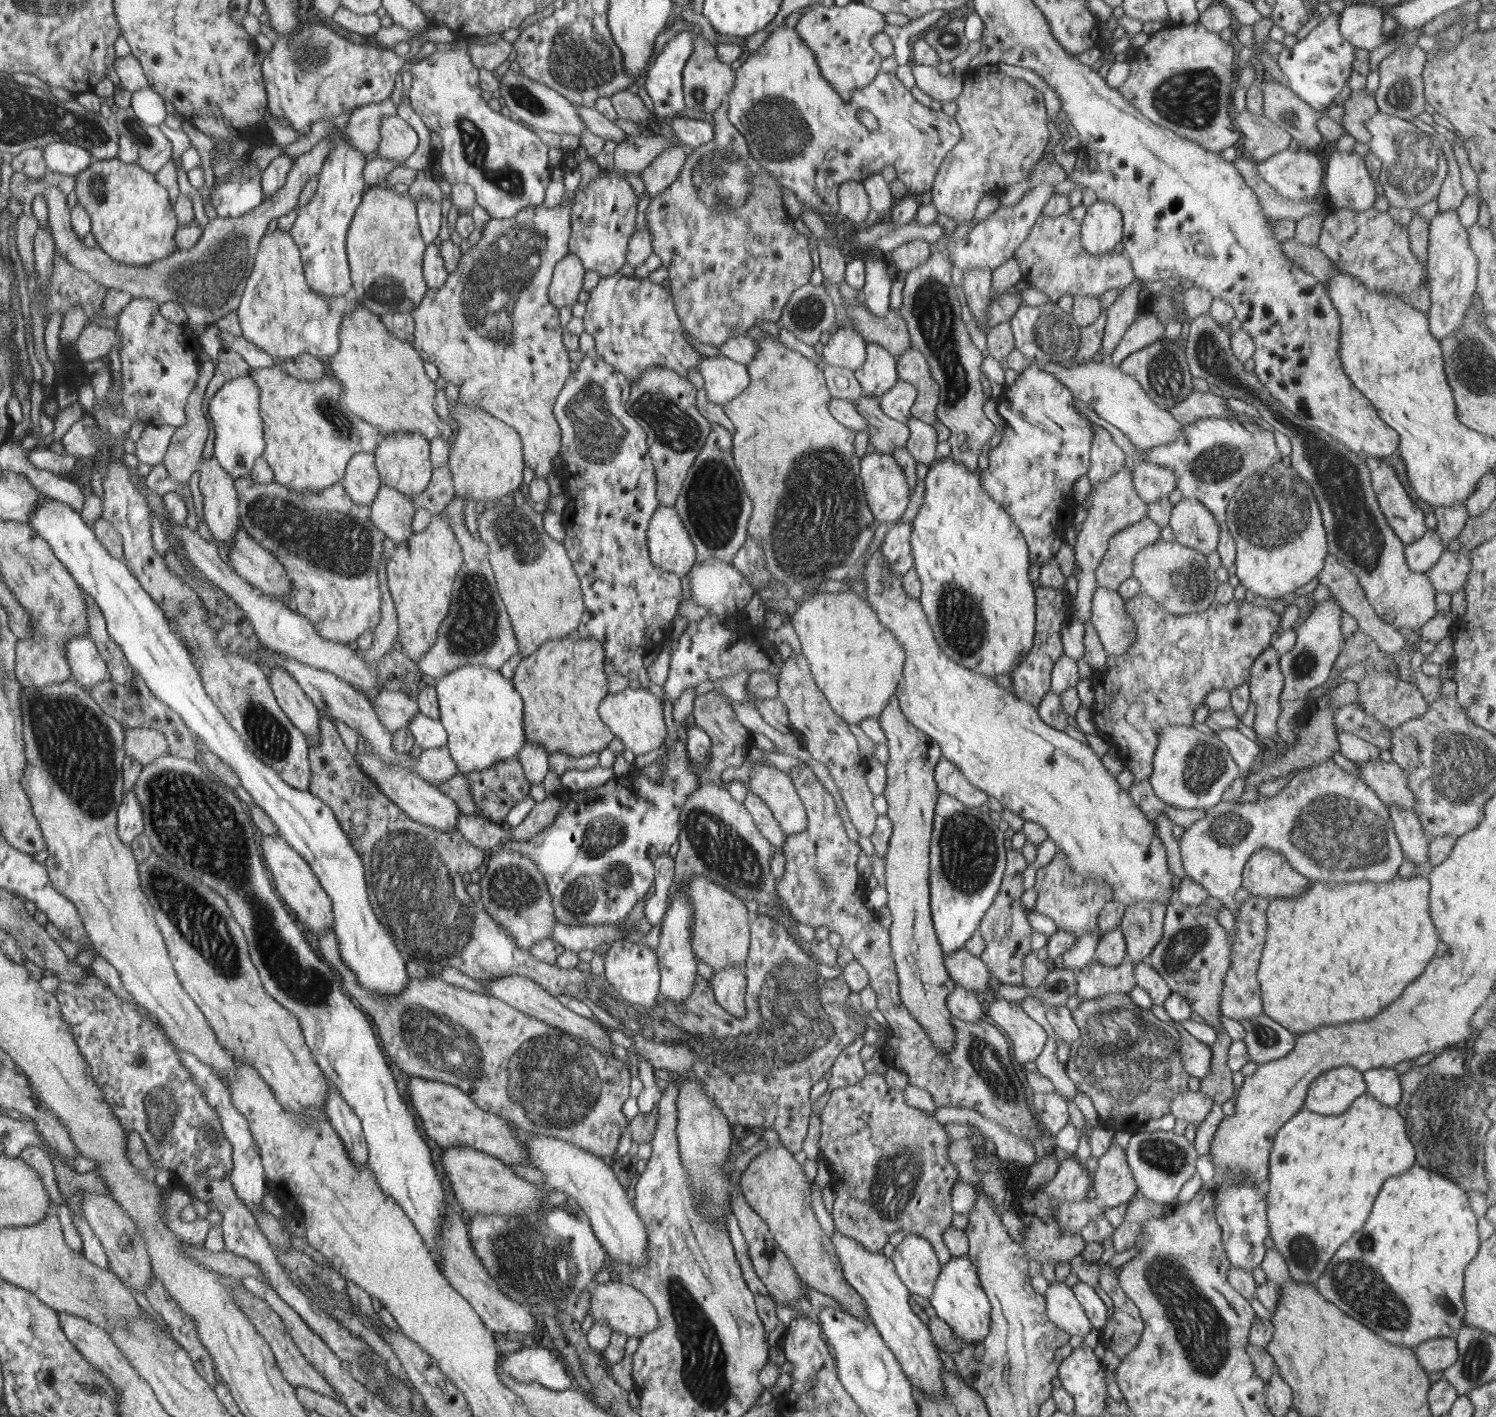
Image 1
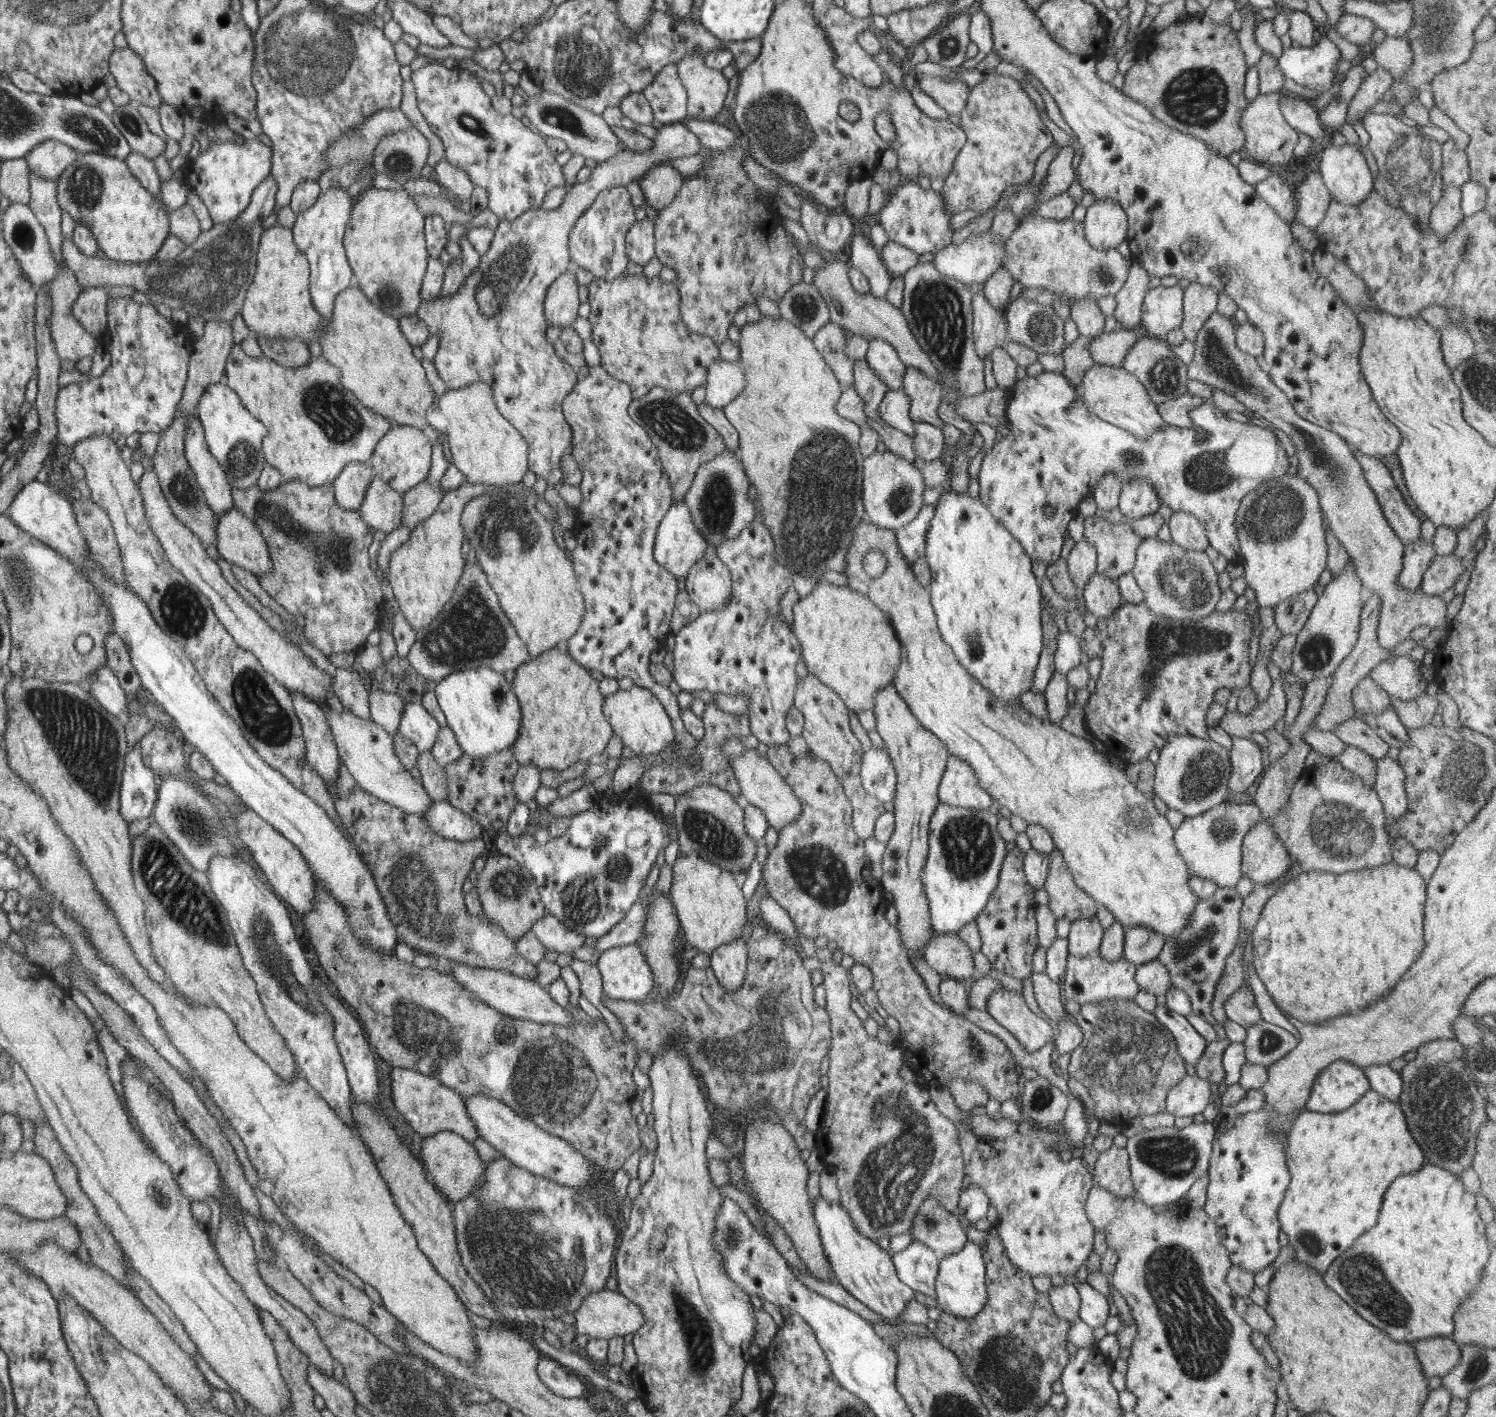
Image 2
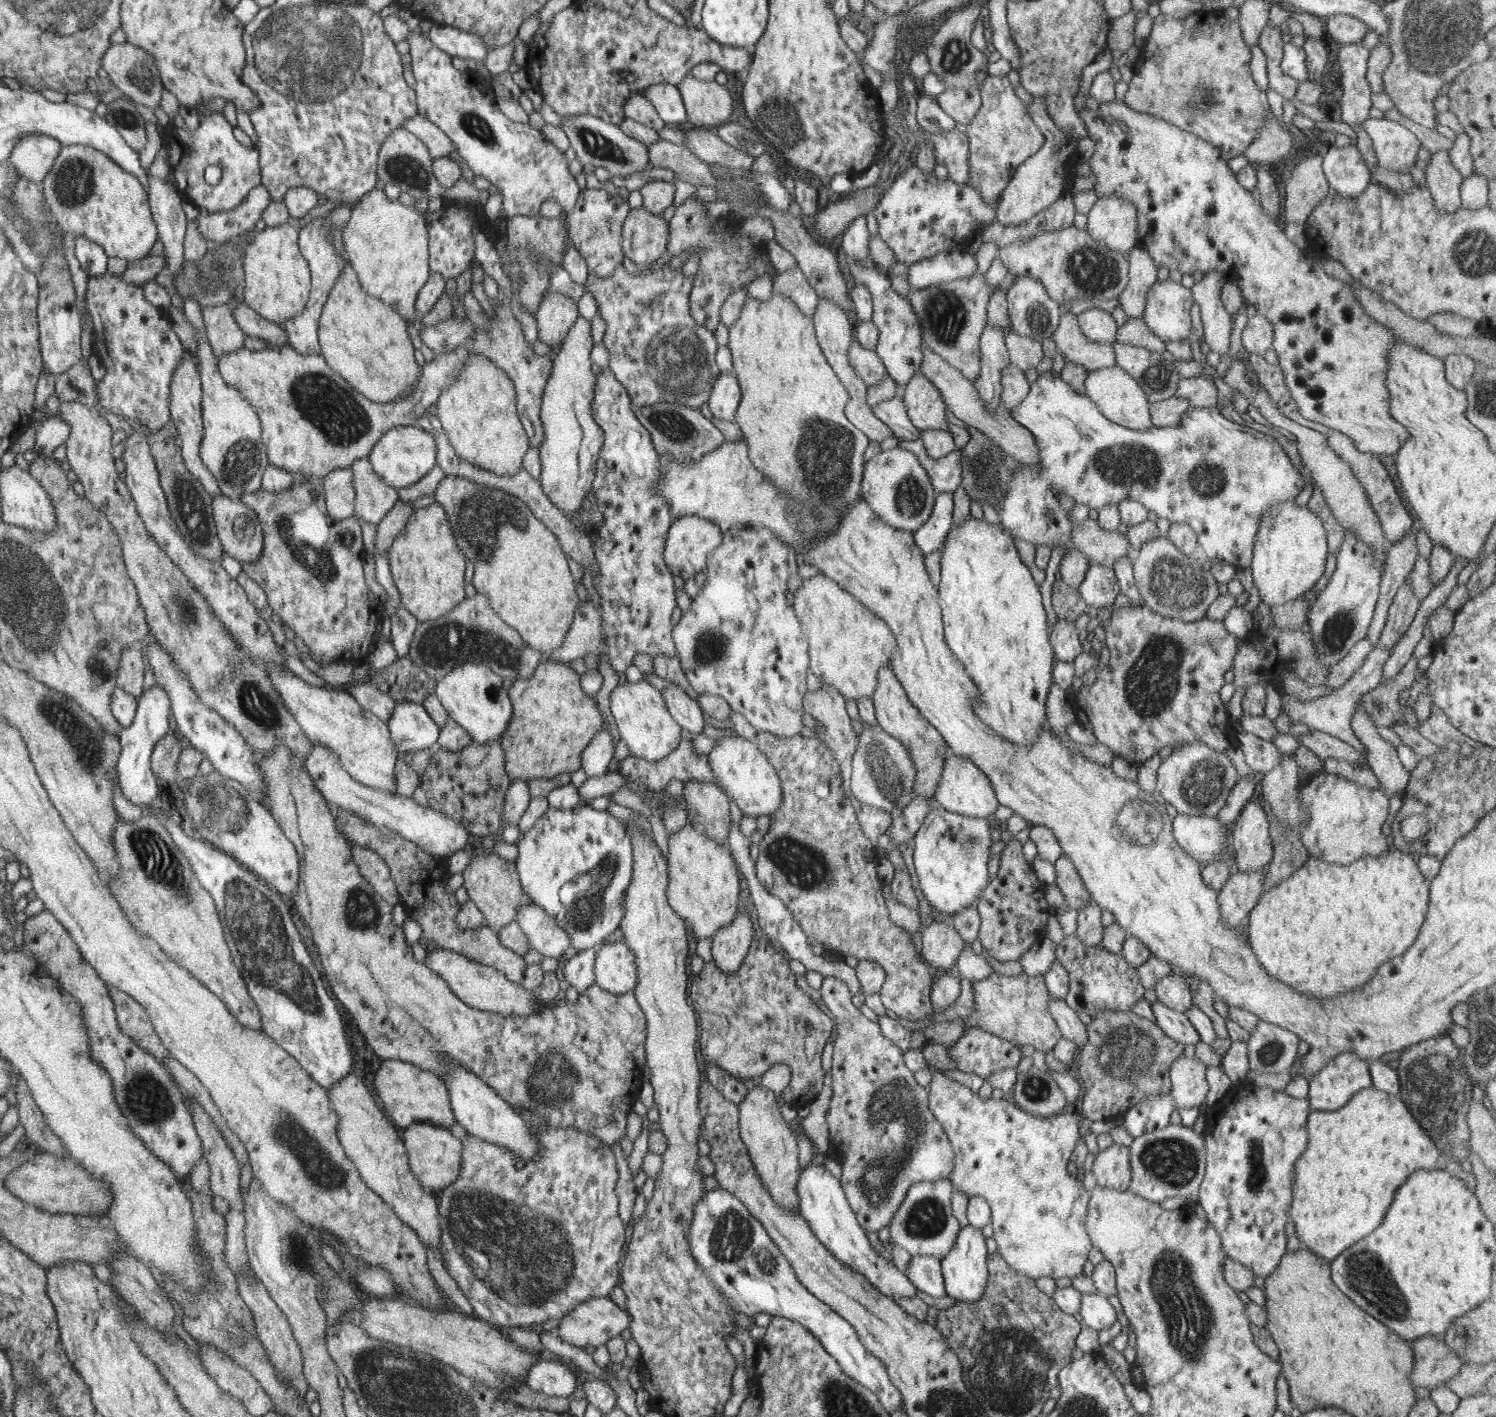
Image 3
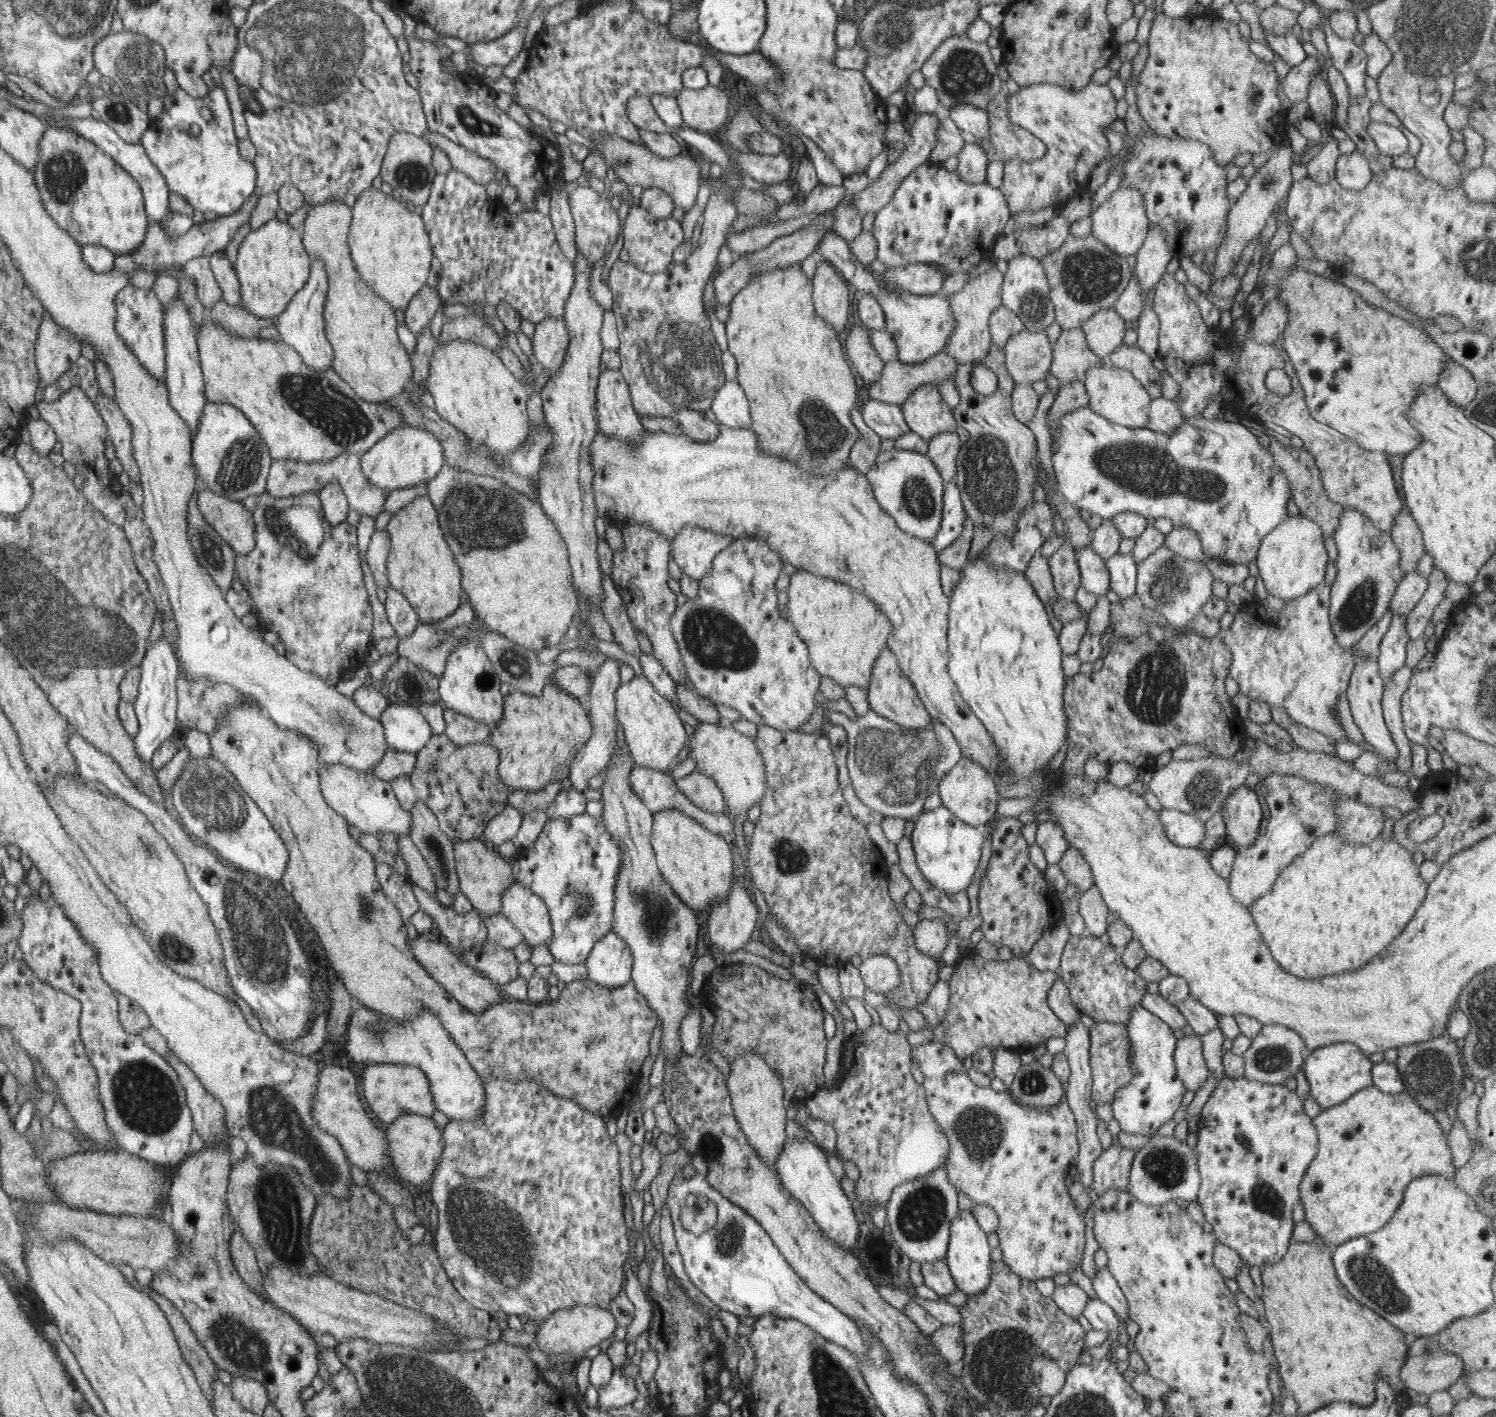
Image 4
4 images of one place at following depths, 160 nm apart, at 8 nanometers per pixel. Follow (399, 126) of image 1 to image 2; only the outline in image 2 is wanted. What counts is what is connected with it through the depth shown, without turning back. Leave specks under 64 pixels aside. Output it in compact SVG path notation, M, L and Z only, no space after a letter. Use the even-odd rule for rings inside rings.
M416 129L383 135L371 152L371 166L400 184L419 177L427 158L427 140Z

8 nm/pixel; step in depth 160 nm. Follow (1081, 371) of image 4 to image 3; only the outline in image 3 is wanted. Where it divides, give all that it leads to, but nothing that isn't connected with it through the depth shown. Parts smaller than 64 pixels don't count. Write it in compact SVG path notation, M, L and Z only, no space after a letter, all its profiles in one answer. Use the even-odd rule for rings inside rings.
M1061 312L1051 338L1056 353L1065 359L1065 363L1079 365L1086 372L1115 366L1112 343L1087 340L1079 330L1076 316L1070 312Z

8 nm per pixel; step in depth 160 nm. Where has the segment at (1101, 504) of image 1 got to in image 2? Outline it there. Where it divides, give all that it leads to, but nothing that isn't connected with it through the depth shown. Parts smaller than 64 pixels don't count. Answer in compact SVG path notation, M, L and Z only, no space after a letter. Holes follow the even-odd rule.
M1082 538L1070 550L1066 558L1068 575L1076 588L1084 588L1087 579L1096 572L1094 548Z

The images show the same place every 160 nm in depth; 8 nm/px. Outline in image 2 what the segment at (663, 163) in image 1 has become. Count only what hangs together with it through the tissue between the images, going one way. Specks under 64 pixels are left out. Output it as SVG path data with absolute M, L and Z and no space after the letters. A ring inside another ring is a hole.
M658 163L657 167L645 172L638 185L647 206L661 211L676 198L683 182L684 178L675 168Z

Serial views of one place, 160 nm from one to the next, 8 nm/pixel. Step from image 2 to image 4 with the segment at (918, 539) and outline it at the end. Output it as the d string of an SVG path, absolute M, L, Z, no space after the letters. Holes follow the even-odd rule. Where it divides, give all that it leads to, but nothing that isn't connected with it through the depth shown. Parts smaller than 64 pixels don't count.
M953 481L945 483L941 502L941 522L933 540L930 541L937 553L947 548L947 545L960 535L963 521L966 519L958 488Z

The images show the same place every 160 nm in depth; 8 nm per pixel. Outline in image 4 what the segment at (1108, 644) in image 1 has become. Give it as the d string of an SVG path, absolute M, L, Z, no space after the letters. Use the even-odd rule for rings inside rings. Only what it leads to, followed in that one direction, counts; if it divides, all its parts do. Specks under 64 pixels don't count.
M1079 547L1075 550L1076 563L1080 574L1080 586L1097 600L1105 600L1108 590L1108 570L1102 559L1091 547Z

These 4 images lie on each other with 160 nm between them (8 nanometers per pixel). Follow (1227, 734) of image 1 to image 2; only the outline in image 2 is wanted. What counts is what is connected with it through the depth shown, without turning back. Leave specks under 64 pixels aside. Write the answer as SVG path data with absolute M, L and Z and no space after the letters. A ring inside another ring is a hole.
M1229 736L1231 748L1228 756L1231 761L1231 774L1227 782L1225 801L1233 802L1230 796L1245 792L1261 774L1260 748L1251 740Z

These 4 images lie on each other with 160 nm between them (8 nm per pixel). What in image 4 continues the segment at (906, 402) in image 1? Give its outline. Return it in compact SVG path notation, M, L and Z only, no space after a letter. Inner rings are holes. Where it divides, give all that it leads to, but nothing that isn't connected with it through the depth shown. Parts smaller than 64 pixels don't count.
M868 398L862 402L859 411L863 422L881 439L896 439L910 431L905 424L900 405Z

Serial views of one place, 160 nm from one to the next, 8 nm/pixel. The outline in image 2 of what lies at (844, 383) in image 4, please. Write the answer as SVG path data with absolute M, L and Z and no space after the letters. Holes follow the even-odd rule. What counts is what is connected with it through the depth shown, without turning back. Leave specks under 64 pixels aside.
M761 315L759 320L744 324L738 328L738 331L739 340L737 340L737 346L739 347L739 359L737 364L744 370L746 383L740 394L731 403L723 407L722 411L739 434L736 453L740 463L744 467L744 473L748 479L748 484L751 486L751 491L755 492L754 500L756 501L757 516L759 516L759 520L769 529L769 532L772 533L772 537L774 538L773 544L776 545L776 560L789 567L790 570L793 570L793 573L821 576L824 572L833 572L833 570L835 572L842 572L845 566L844 556L850 545L853 531L860 524L861 520L865 519L861 501L862 462L864 456L861 454L857 445L857 440L860 437L860 429L854 422L839 416L834 409L834 404L837 404L843 388L831 370L829 370L829 366L825 364L825 360L817 352L812 339L807 338L803 334L803 331L793 323L781 317L772 318L767 315Z

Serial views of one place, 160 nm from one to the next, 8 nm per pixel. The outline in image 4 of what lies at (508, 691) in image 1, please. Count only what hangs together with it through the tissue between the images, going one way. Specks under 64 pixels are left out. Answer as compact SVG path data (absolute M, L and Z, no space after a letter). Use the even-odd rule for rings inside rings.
M463 641L453 649L447 658L443 674L439 676L437 692L439 704L447 710L468 716L477 722L483 722L488 729L497 728L501 715L501 694L499 694L499 679L488 659L488 655L481 648L479 641Z

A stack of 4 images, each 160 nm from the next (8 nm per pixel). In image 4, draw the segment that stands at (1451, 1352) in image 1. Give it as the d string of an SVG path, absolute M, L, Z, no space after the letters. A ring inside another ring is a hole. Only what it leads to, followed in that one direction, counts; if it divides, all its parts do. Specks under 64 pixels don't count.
M1418 1337L1407 1347L1398 1375L1407 1388L1430 1395L1446 1391L1463 1372L1464 1365L1460 1357L1445 1352L1436 1343L1435 1337Z

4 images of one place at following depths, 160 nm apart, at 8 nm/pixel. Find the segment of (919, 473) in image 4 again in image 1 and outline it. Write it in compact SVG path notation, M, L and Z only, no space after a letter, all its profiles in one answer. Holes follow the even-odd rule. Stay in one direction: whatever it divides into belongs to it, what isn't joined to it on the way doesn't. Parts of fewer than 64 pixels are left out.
M877 452L863 455L859 466L864 497L875 523L896 521L905 512L910 496L910 488L901 467L891 455Z

